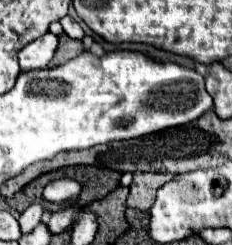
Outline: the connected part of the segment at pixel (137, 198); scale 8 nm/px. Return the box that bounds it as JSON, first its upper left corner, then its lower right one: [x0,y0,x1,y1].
[126,173,170,211]

